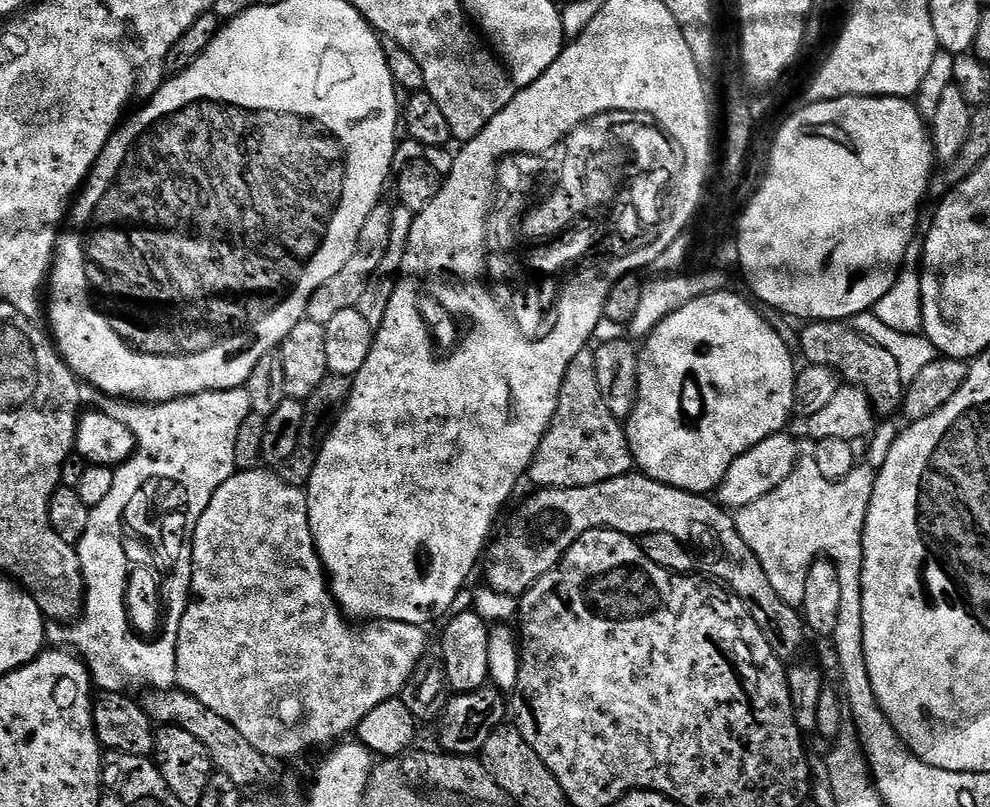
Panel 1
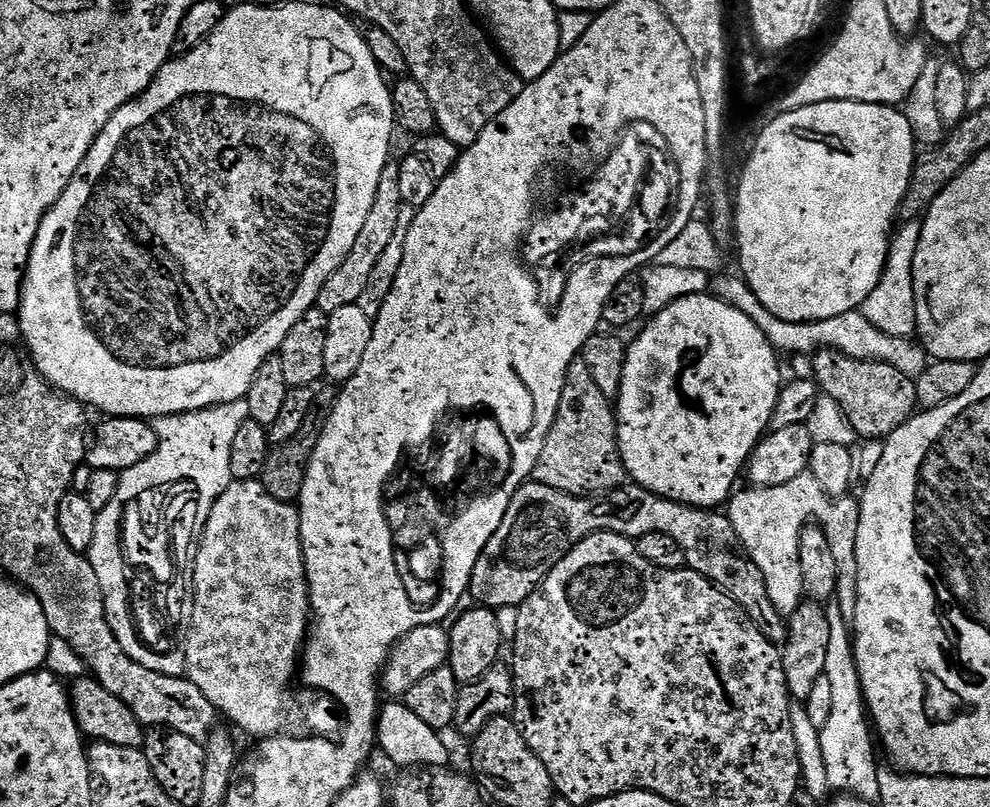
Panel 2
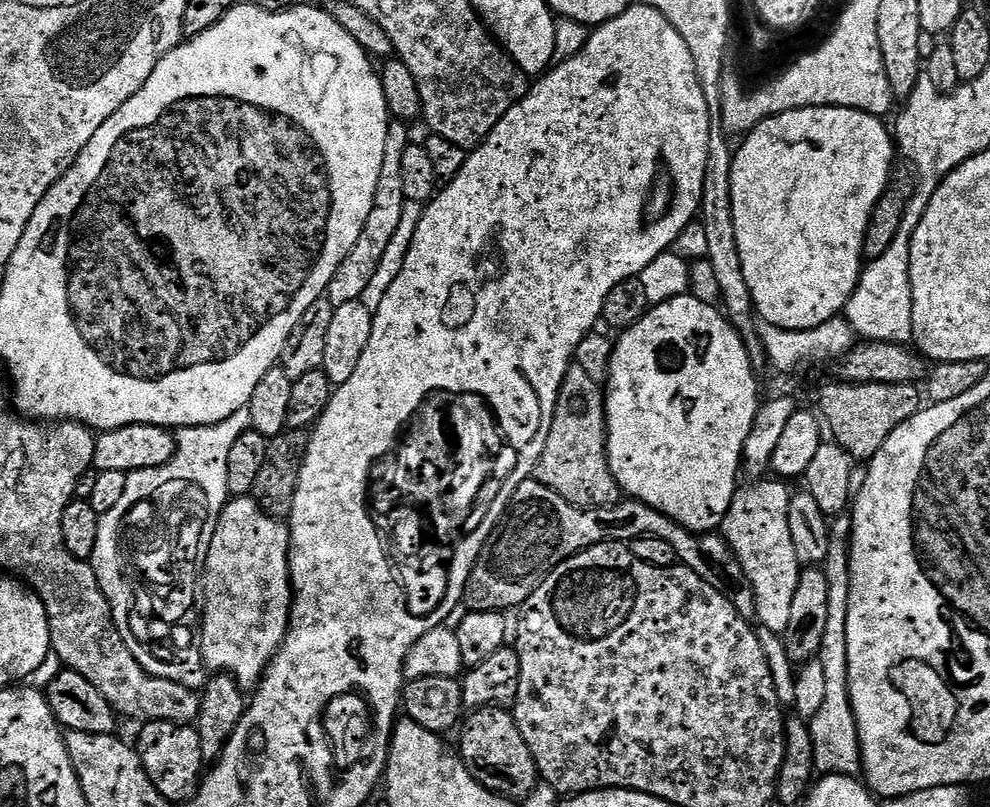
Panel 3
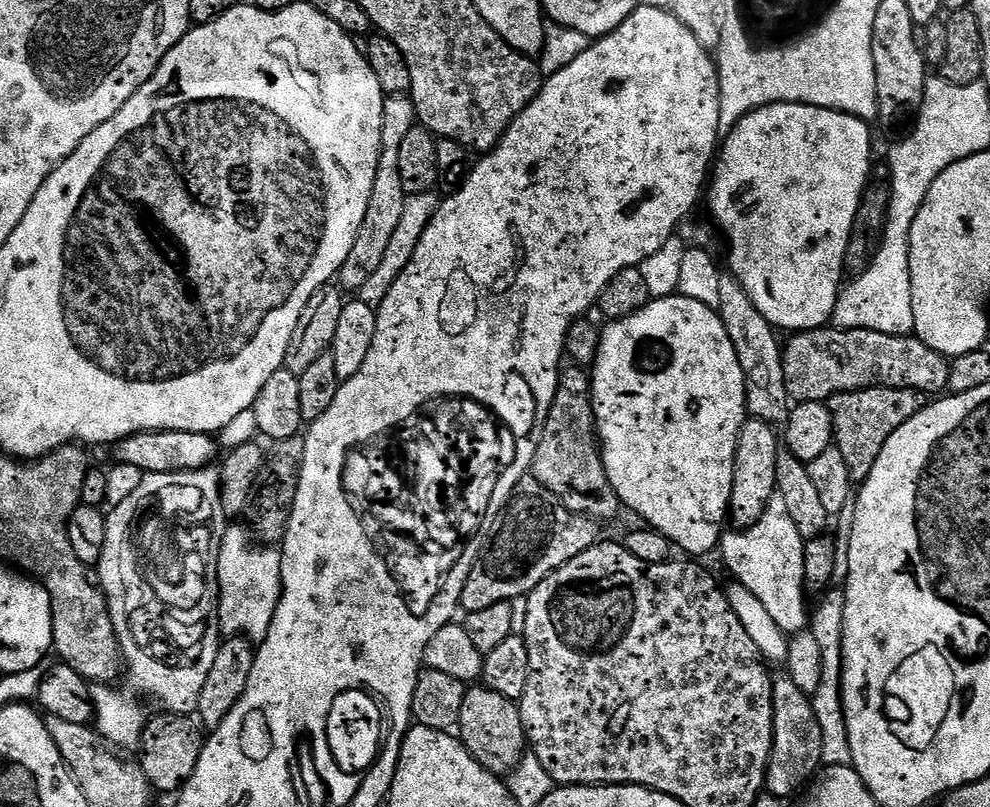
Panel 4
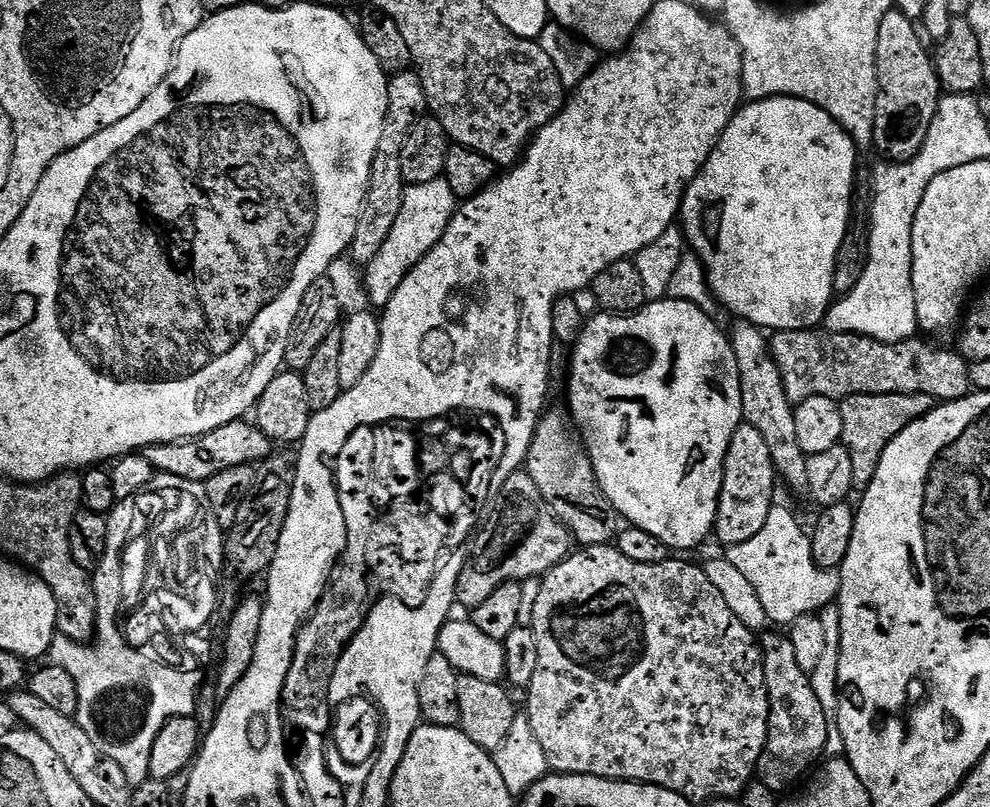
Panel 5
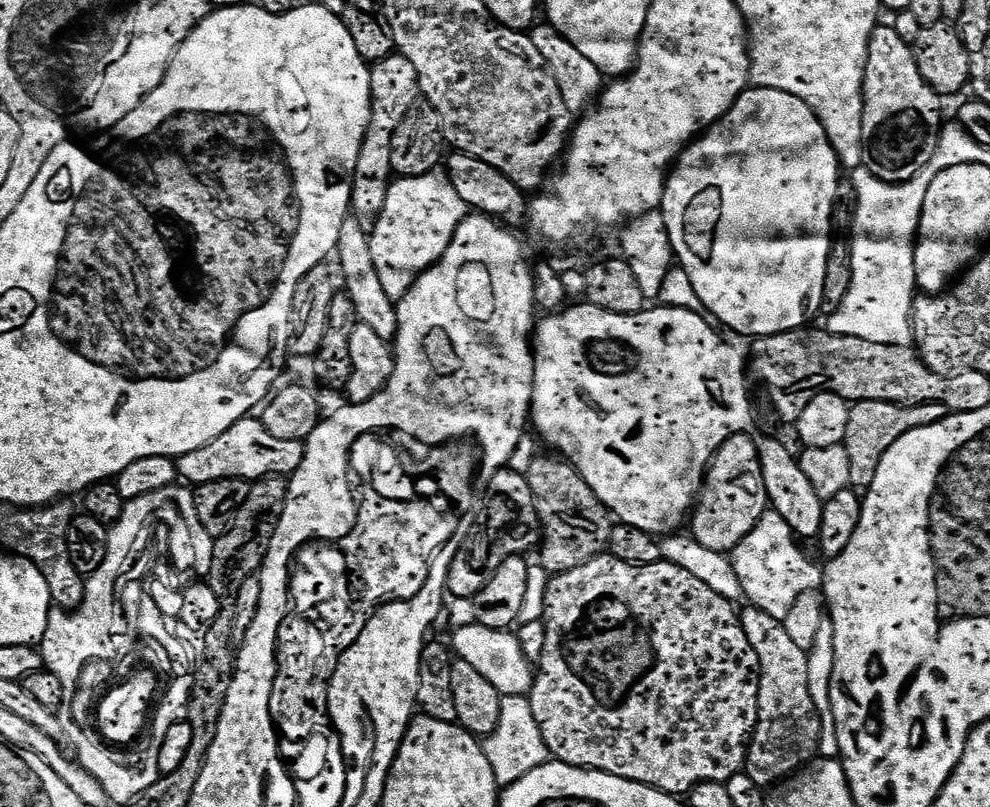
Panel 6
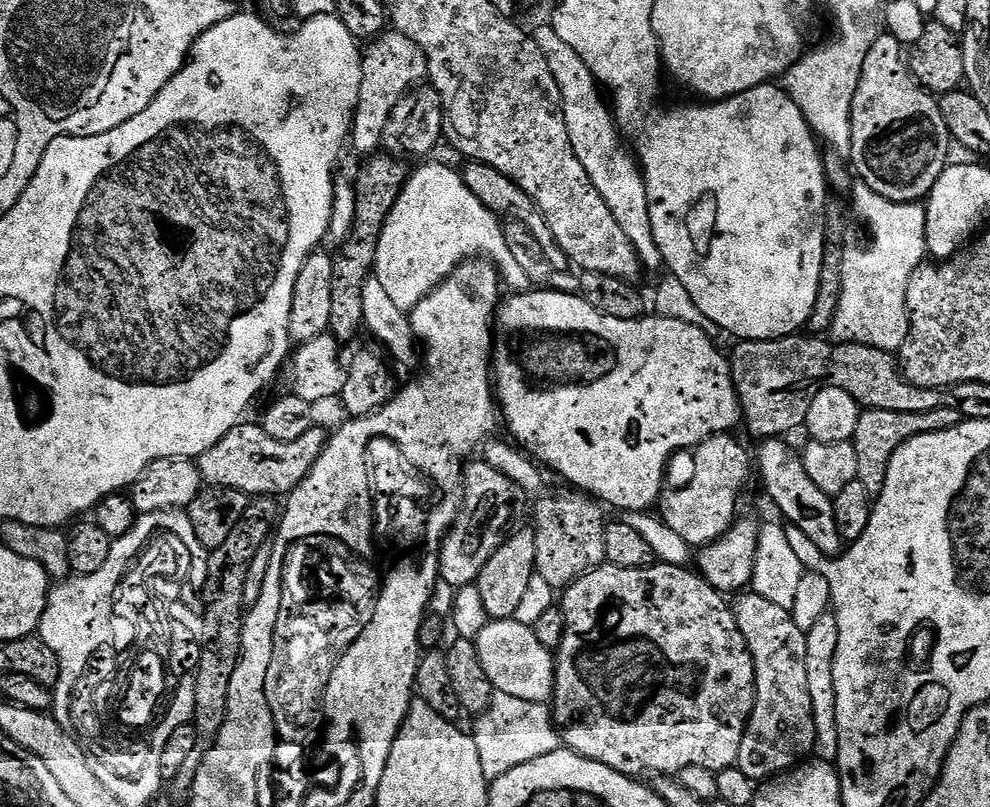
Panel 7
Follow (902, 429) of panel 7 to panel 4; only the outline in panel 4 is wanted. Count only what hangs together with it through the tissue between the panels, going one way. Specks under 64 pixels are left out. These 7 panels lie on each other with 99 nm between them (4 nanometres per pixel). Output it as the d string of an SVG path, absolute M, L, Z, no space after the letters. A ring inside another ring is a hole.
M864 388L861 392L831 396L826 403L832 419L834 446L842 450L852 483L859 486L868 479L870 470L874 470L874 462L878 462L882 446L890 442L890 434L894 434L898 426L906 426L914 414L924 409L926 396L913 388Z

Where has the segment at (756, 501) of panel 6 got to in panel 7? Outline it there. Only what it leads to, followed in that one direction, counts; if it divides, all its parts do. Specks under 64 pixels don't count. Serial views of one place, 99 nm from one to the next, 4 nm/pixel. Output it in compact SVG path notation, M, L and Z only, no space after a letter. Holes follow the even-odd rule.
M721 434L711 436L696 445L692 460L692 477L685 488L663 497L658 504L658 515L670 530L682 537L693 549L707 548L719 536L728 533L729 528L736 523L740 508L740 495L744 492L744 483L748 475L753 475L754 460L748 452L735 440L735 435Z

